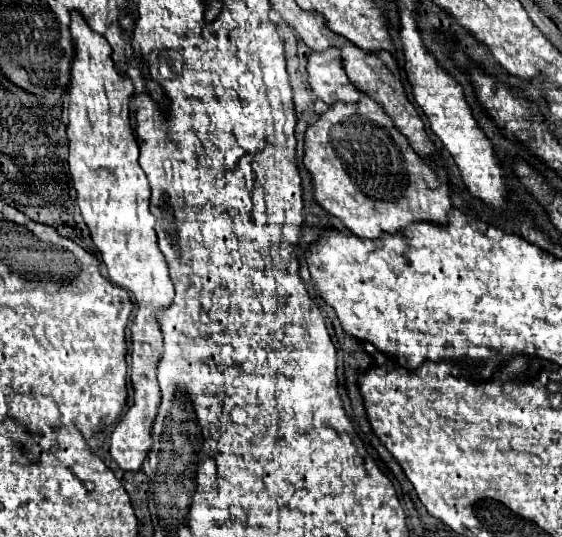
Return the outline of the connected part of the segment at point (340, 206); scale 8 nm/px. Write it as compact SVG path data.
M362 96L356 104L336 102L312 126L308 126L304 136L304 166L312 176L314 200L356 236L378 238L380 232L398 232L416 220L432 220L444 224L446 212L452 208L446 170L442 166L434 168L422 160L410 148L406 136L394 128L392 120L384 114L380 104L370 100L370 96Z

